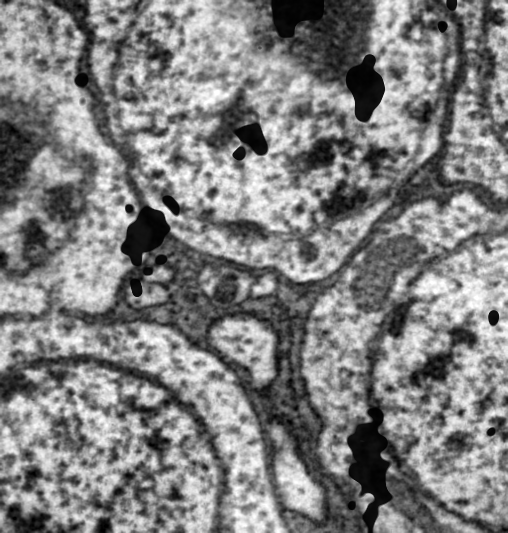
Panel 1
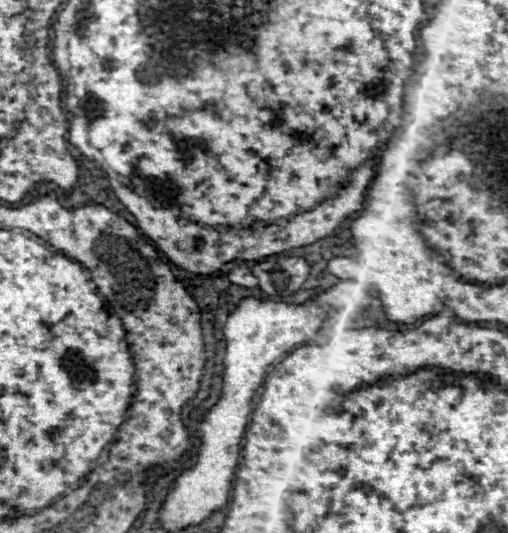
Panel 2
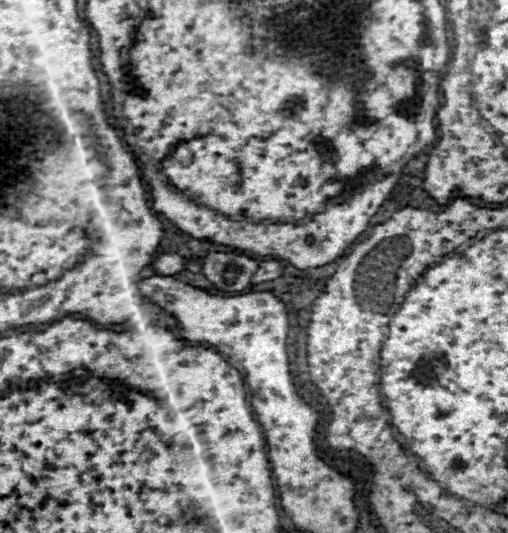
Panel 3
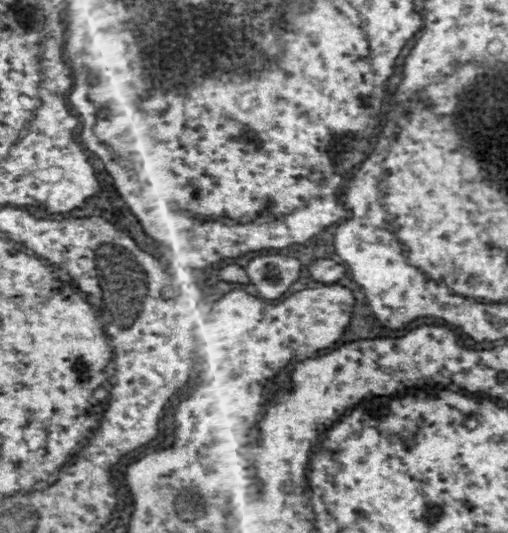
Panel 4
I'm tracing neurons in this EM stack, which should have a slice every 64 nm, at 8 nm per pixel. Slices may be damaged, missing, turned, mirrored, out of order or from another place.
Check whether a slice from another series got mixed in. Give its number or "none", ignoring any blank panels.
none

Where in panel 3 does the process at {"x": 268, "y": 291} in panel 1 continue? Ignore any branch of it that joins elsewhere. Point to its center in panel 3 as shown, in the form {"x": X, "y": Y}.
{"x": 270, "y": 271}

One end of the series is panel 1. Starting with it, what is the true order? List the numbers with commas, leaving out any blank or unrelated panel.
1, 2, 3, 4

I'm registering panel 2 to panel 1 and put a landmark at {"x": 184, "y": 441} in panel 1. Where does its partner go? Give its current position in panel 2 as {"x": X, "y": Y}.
{"x": 320, "y": 446}

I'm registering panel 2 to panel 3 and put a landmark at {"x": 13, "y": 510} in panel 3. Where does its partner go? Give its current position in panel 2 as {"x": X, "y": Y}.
{"x": 494, "y": 509}

